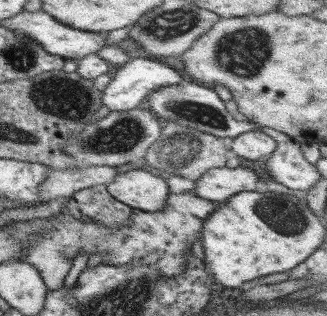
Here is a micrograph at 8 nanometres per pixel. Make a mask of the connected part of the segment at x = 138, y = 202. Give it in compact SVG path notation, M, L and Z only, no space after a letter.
M134 169L116 175L105 189L113 199L132 210L155 212L164 208L169 195L163 180L162 176L154 177L148 171Z

